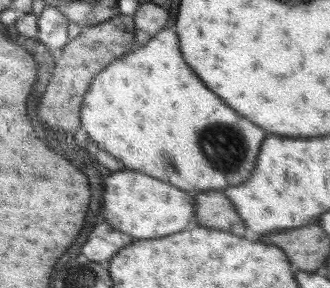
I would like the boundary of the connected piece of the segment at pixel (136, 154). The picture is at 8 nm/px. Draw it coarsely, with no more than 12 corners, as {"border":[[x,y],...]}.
{"border":[[174,27],[100,70],[88,136],[191,193],[246,182],[267,137]]}

